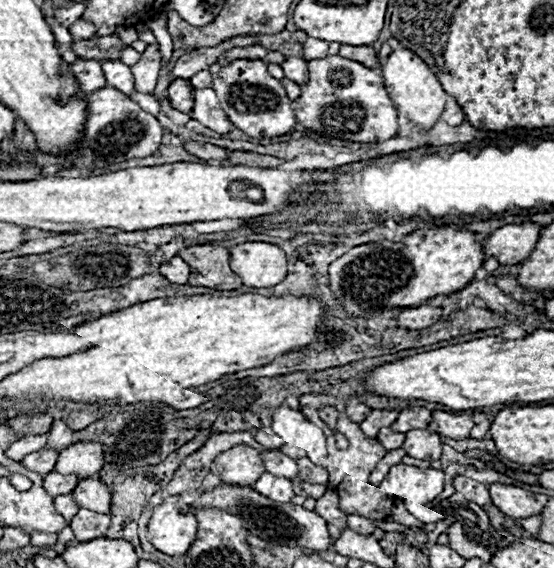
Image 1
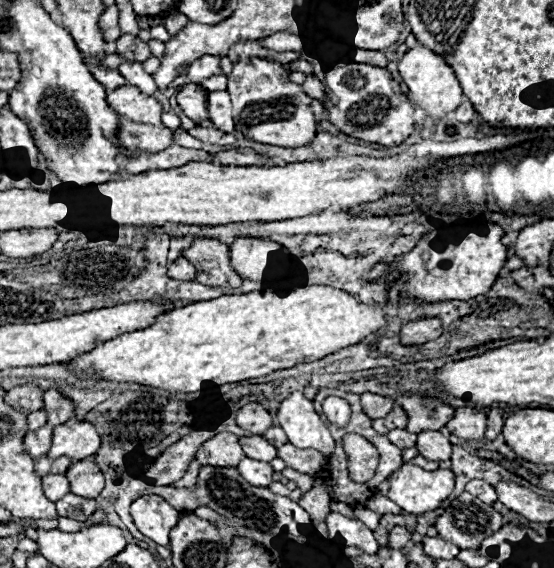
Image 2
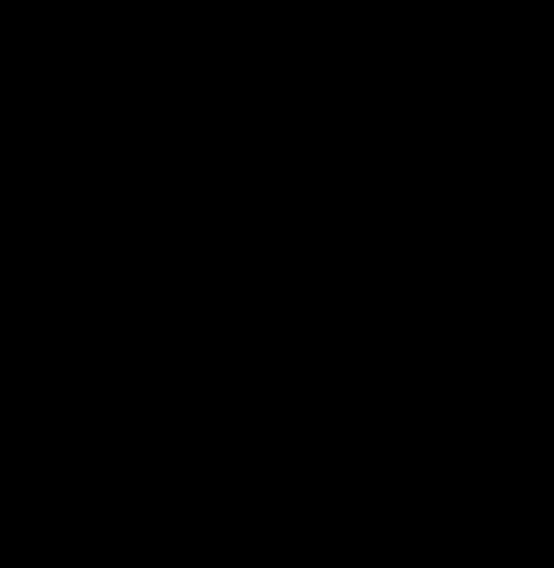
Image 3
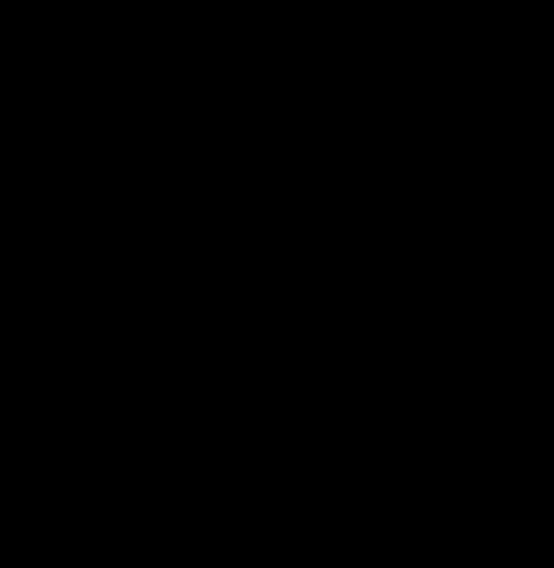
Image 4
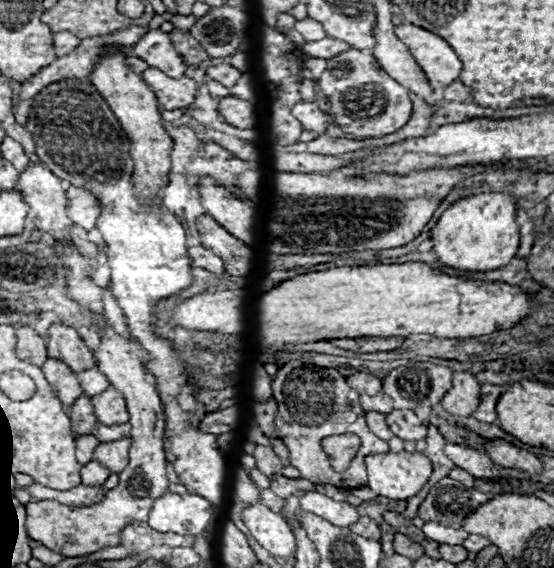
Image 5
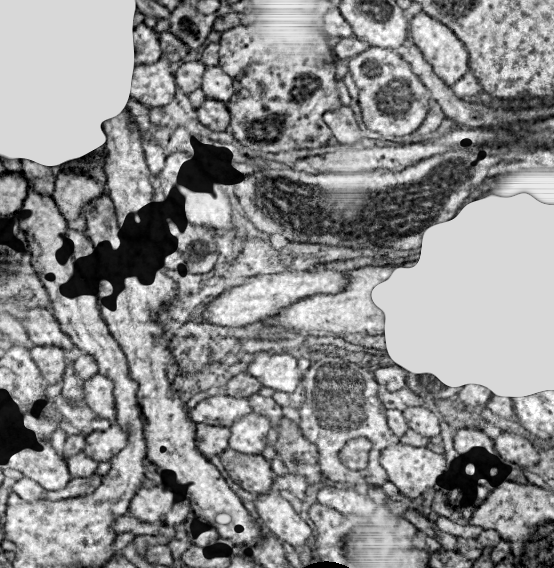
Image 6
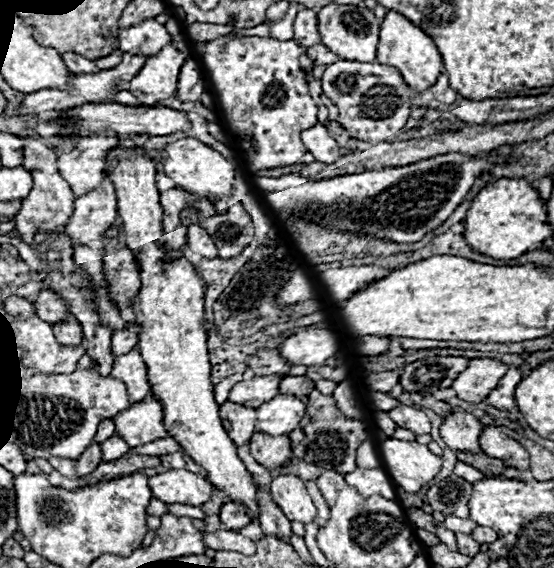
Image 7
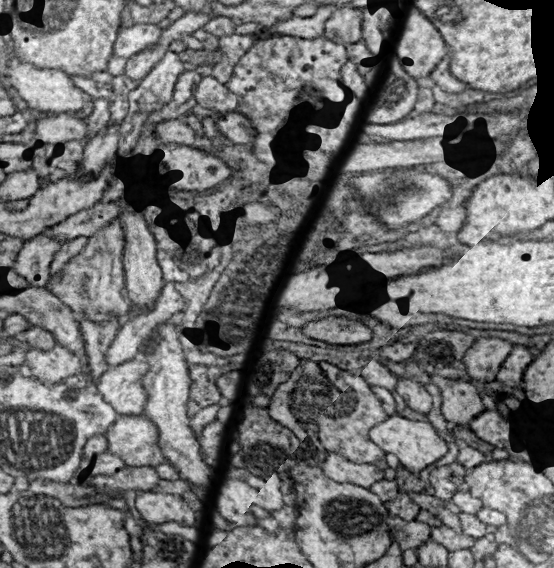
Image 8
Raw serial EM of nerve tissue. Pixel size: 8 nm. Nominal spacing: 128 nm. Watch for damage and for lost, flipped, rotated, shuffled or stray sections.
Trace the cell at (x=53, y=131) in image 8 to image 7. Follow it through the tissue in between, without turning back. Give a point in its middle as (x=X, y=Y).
(x=161, y=122)

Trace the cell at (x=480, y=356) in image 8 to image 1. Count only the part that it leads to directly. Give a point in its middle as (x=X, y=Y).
(x=456, y=427)

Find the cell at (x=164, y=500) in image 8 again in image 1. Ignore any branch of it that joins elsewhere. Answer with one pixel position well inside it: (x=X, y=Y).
(x=173, y=526)

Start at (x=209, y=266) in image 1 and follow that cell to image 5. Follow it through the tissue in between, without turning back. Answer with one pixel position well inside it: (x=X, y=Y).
(x=240, y=261)

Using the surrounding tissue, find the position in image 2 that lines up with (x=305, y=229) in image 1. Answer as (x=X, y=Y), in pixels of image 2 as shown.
(x=318, y=235)

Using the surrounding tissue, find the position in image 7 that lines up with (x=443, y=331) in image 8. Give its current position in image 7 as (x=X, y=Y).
(x=434, y=349)

